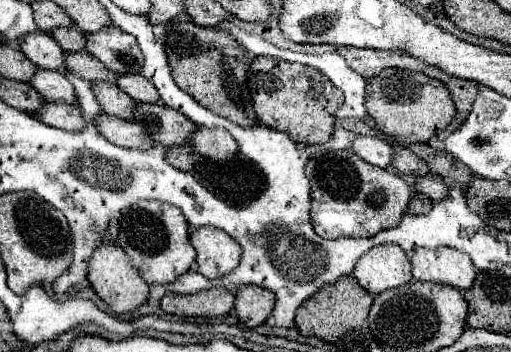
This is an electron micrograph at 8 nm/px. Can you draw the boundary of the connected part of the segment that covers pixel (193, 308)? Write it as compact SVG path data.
M210 288L198 294L166 294L160 306L166 314L214 318L232 310L234 294L226 288Z

